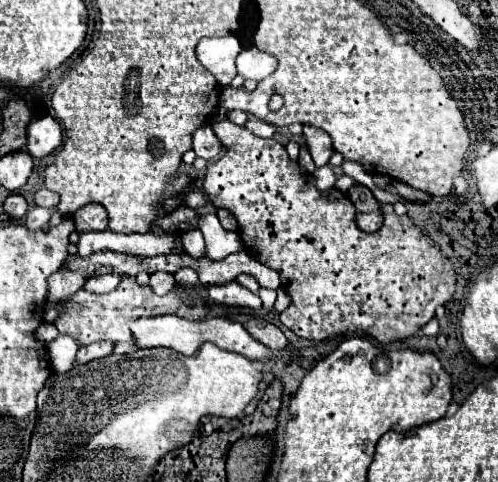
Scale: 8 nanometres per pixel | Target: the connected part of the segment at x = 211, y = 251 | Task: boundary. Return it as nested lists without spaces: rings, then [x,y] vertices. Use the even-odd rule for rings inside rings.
[[[217,214],[202,215],[198,223],[198,229],[205,238],[205,256],[207,258],[223,260],[227,254],[235,254],[235,252],[243,250],[239,234],[225,230],[221,226]]]

